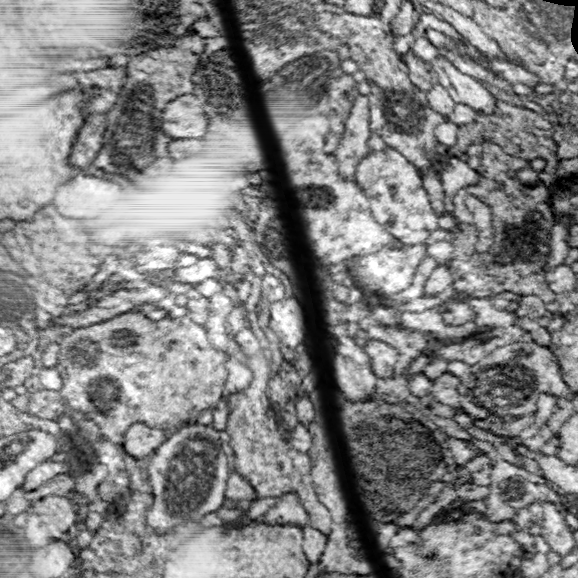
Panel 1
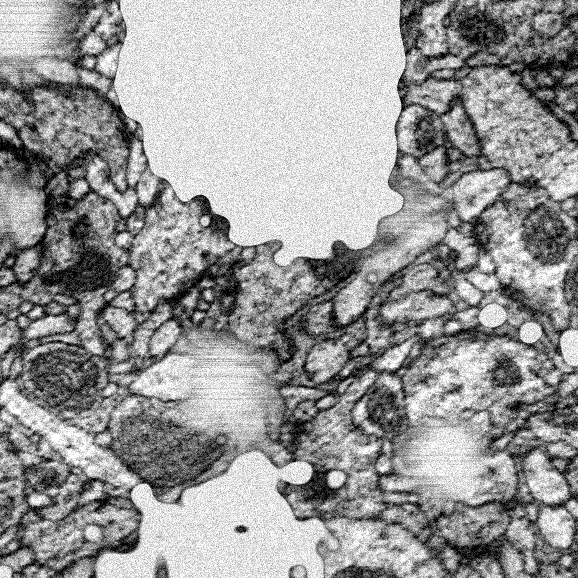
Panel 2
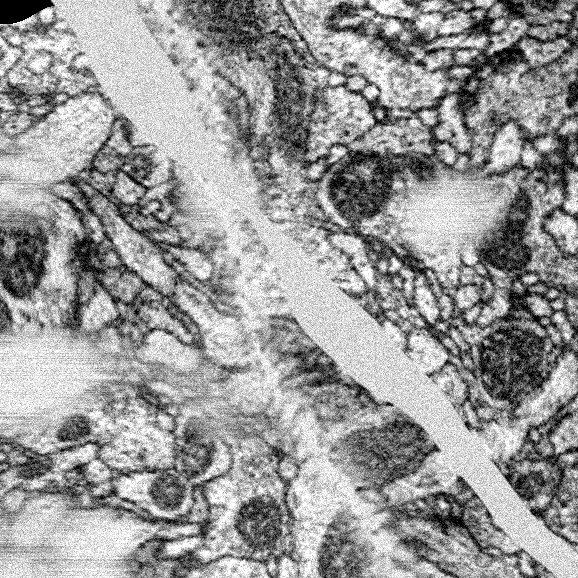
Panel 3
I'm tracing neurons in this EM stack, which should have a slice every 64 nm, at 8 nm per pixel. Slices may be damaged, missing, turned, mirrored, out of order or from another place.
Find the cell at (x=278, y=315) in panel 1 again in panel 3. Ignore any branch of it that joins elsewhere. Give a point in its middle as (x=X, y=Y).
(x=250, y=393)

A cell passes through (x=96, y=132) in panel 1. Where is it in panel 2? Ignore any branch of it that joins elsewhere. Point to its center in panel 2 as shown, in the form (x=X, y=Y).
(x=455, y=125)

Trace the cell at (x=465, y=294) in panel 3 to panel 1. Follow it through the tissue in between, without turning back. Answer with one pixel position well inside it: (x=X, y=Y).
(x=460, y=314)

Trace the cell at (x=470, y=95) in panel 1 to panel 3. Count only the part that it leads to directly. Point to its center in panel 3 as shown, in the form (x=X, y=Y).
(x=459, y=23)

